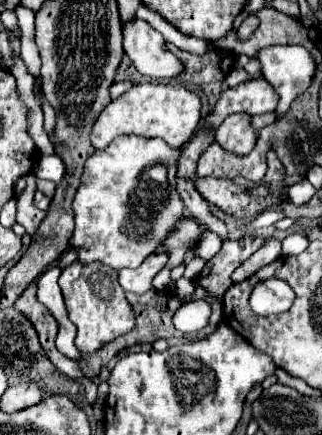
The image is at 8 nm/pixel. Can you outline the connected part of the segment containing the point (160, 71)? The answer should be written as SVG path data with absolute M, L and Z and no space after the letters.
M132 19L122 23L124 51L134 63L134 67L154 79L170 79L182 73L182 63L168 51L162 33L158 33L148 21Z

